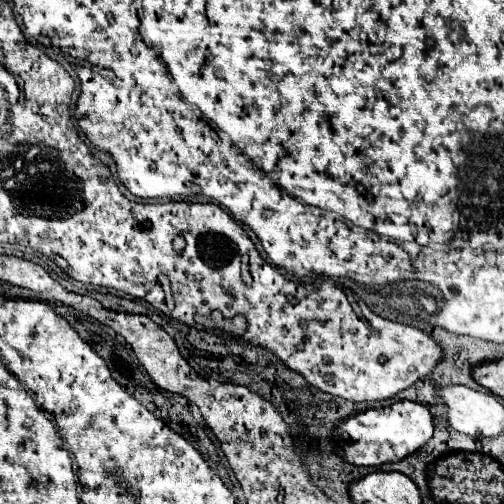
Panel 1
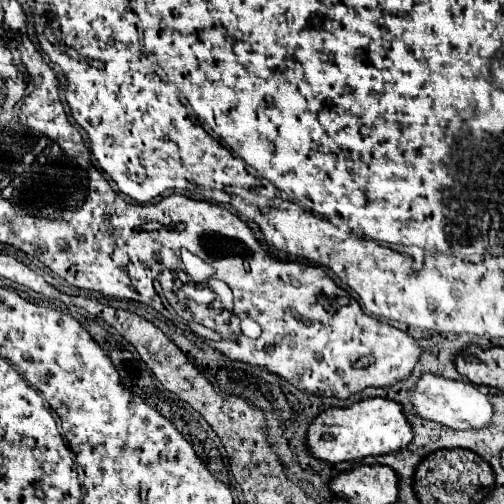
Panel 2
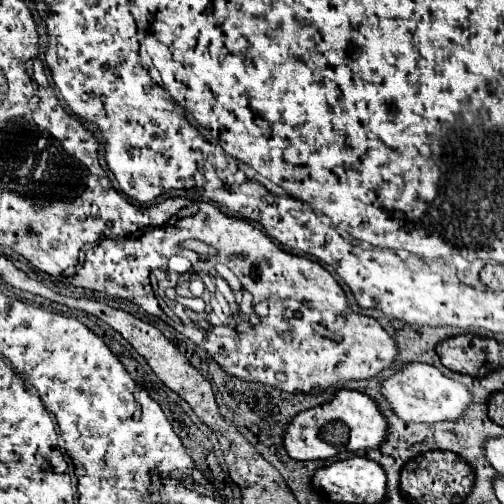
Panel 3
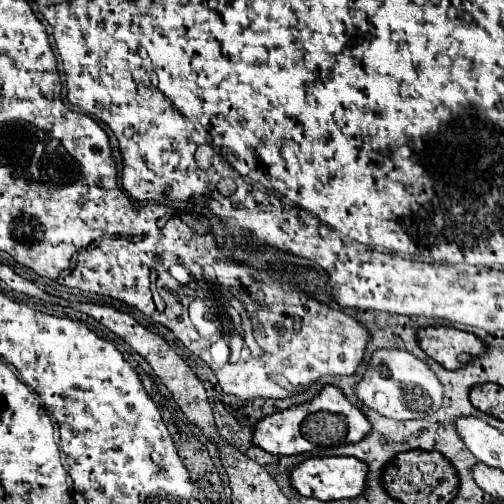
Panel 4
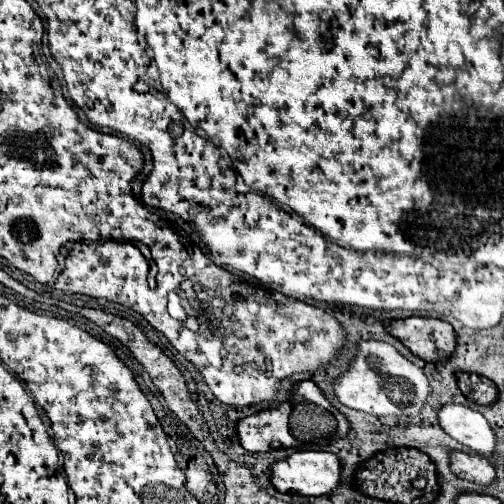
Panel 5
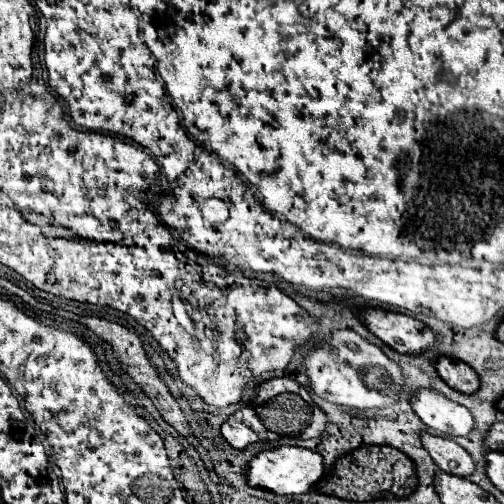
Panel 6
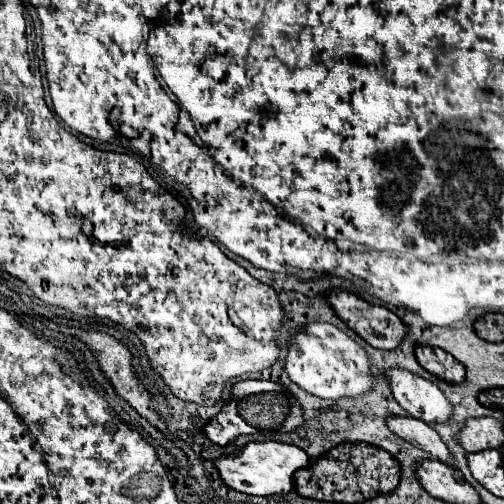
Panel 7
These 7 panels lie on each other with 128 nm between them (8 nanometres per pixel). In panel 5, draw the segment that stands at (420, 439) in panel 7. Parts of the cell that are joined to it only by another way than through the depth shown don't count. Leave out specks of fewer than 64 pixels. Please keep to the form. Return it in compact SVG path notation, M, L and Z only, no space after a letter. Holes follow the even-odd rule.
M450 452L450 470L468 482L476 484L492 484L494 480L494 468L488 462L488 458L478 454L466 454L466 452Z

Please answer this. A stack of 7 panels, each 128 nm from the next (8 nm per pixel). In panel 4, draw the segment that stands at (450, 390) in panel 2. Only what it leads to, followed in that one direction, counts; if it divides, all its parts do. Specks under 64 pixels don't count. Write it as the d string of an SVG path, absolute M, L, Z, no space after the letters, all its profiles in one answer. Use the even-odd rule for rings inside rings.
M382 348L372 354L364 376L356 384L356 396L366 408L386 418L414 420L424 418L430 412L436 412L436 408L440 408L442 388L440 380L436 380L434 372L422 360L418 360L406 350Z

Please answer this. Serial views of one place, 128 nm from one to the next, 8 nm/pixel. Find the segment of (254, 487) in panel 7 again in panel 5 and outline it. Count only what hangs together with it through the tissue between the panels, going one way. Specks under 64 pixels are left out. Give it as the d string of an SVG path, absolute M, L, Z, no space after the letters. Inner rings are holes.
M300 450L290 454L288 458L272 464L270 482L284 494L300 494L300 496L324 496L330 494L340 484L340 460L332 456L332 452L314 452Z

